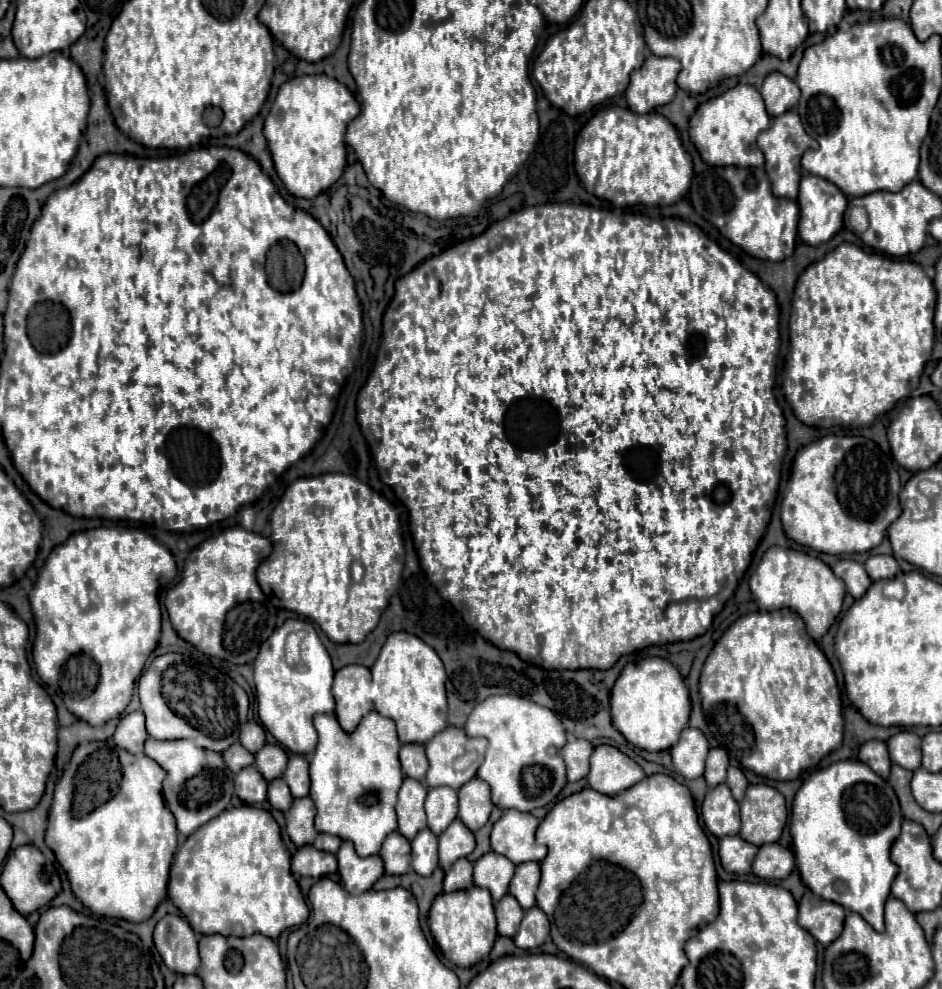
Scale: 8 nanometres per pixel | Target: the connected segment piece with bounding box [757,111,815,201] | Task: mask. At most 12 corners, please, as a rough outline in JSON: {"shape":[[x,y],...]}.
{"shape":[[795,111],[759,135],[775,195],[797,199],[801,155],[815,141]]}

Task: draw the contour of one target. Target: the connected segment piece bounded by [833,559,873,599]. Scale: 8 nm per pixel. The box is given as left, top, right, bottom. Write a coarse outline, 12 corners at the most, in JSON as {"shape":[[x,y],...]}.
{"shape":[[853,559],[833,565],[835,575],[845,581],[847,593],[863,597],[871,587],[865,567]]}

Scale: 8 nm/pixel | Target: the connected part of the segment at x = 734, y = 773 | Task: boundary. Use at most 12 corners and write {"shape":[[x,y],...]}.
{"shape":[[729,767],[727,781],[735,801],[741,801],[747,779],[739,767]]}

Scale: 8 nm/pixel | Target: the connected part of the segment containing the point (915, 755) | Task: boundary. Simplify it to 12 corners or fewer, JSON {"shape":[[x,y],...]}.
{"shape":[[901,731],[887,741],[891,761],[921,767],[921,739]]}

